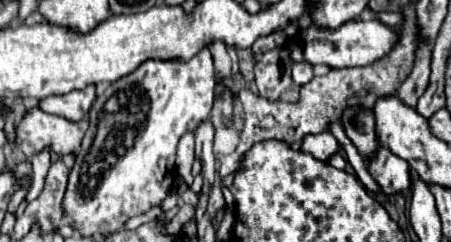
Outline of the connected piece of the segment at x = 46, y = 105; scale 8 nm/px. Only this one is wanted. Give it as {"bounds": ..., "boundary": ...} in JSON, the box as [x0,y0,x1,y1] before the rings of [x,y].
{"bounds":[37,85,95,121],"boundary":[[[89,85],[89,89],[79,89],[73,93],[65,93],[65,95],[53,95],[53,97],[45,97],[37,103],[39,109],[43,109],[45,113],[53,113],[59,117],[65,117],[69,121],[81,121],[87,111],[91,109],[95,101],[95,87]]]}

